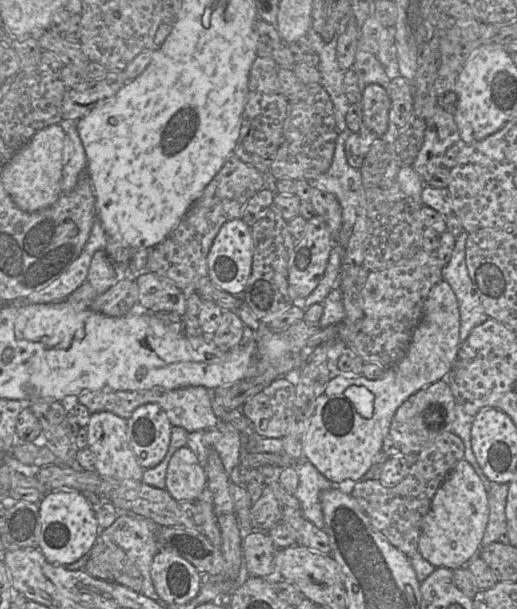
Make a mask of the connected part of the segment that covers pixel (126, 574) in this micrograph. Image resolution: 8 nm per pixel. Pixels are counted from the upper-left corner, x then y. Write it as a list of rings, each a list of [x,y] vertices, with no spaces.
[[[100,534],[84,571],[94,578],[125,586],[135,592],[140,592],[142,588],[142,575],[136,565],[119,546],[109,540],[100,540]]]

